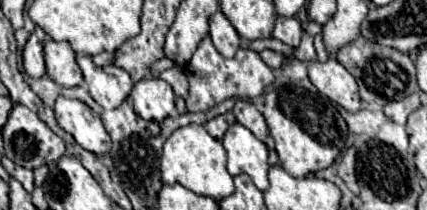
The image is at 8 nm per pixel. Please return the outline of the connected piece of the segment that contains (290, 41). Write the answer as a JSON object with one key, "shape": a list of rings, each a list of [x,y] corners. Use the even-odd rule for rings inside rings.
{"shape":[[[278,17],[276,25],[274,25],[274,33],[272,37],[280,39],[282,43],[290,45],[290,47],[298,47],[300,45],[300,37],[302,37],[302,27],[294,17]]]}

